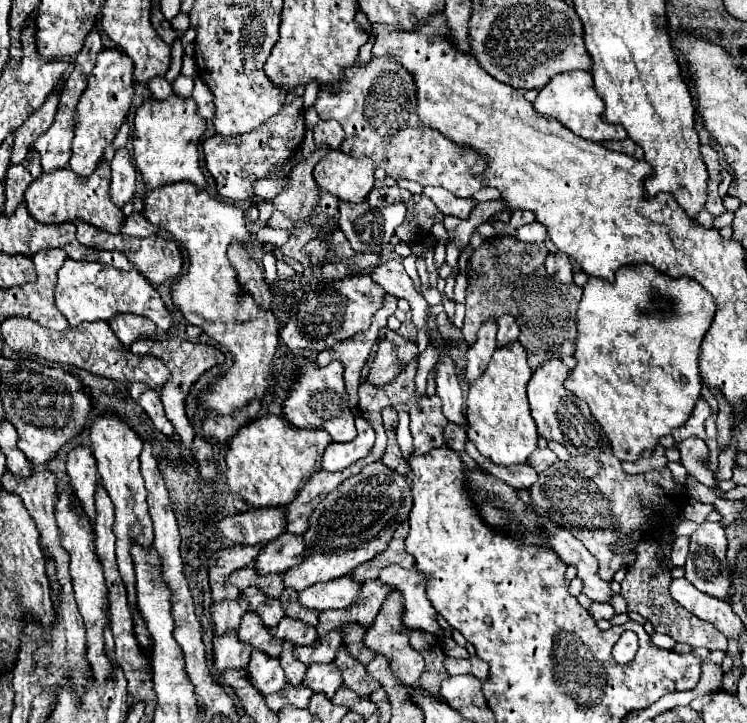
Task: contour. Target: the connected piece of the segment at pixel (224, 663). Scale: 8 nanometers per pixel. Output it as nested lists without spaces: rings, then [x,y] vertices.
[[[228,630],[222,636],[212,640],[214,644],[214,664],[218,670],[226,668],[244,668],[250,662],[250,654],[254,648],[250,644],[242,644],[236,630]]]

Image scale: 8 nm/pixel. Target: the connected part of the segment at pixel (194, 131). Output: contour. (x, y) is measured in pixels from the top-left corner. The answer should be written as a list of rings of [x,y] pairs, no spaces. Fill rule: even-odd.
[[[170,94],[164,100],[148,98],[136,108],[132,130],[132,156],[140,168],[146,188],[158,188],[172,182],[194,182],[200,188],[206,186],[204,172],[198,162],[198,140],[206,130],[206,120],[198,114],[198,106],[192,98]]]

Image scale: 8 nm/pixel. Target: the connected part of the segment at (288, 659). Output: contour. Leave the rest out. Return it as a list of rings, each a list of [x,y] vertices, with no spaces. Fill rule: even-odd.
[[[284,640],[280,660],[282,660],[282,668],[284,668],[284,672],[286,672],[288,682],[290,682],[290,684],[302,684],[308,666],[302,664],[302,662],[294,656],[294,646],[292,646],[292,642]]]

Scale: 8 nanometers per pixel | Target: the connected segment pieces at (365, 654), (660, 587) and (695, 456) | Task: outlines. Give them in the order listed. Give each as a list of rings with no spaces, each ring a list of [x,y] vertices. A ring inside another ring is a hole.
[[[346,624],[346,626],[344,626],[344,644],[348,646],[348,650],[350,650],[360,662],[368,664],[376,654],[370,652],[370,650],[366,650],[366,648],[362,646],[364,636],[366,636],[366,628],[364,628],[364,626],[360,626],[360,624]]]
[[[642,540],[638,544],[638,560],[628,570],[628,576],[622,582],[622,592],[620,594],[626,598],[628,610],[644,616],[654,626],[656,632],[668,634],[676,642],[686,642],[690,646],[704,646],[708,650],[726,652],[726,636],[722,636],[712,624],[706,624],[704,620],[698,620],[696,616],[690,616],[690,612],[686,612],[670,596],[670,592],[668,592],[670,582],[672,582],[670,570],[656,560],[656,544],[650,542],[650,540]]]
[[[667,435],[662,437],[659,442],[664,448],[673,448],[676,446],[680,452],[680,463],[686,468],[688,474],[694,476],[705,486],[713,487],[716,496],[723,498],[723,492],[714,480],[712,472],[707,470],[700,462],[701,459],[709,455],[709,449],[704,440],[690,437],[678,443],[672,435]]]

